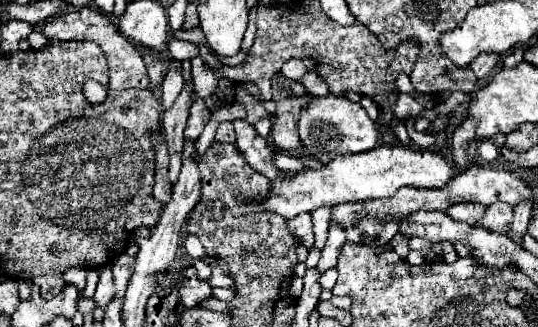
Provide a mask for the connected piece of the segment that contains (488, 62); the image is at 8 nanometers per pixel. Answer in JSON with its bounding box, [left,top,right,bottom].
[470,54,500,78]

